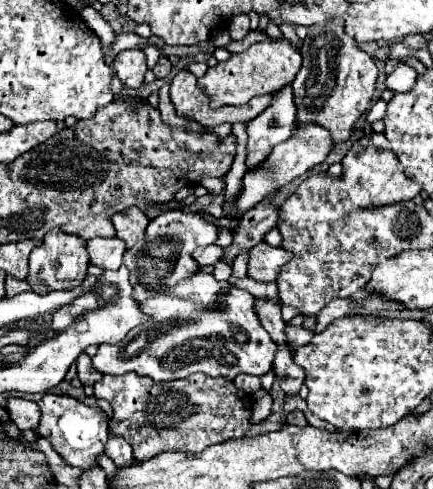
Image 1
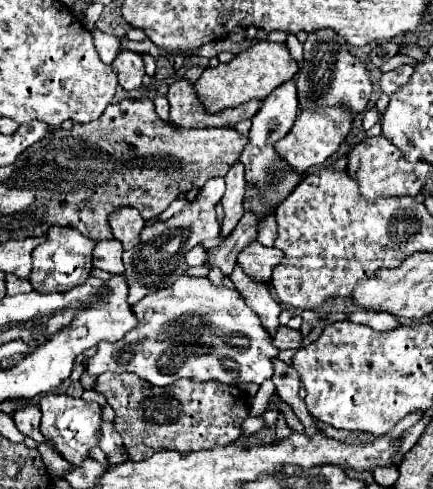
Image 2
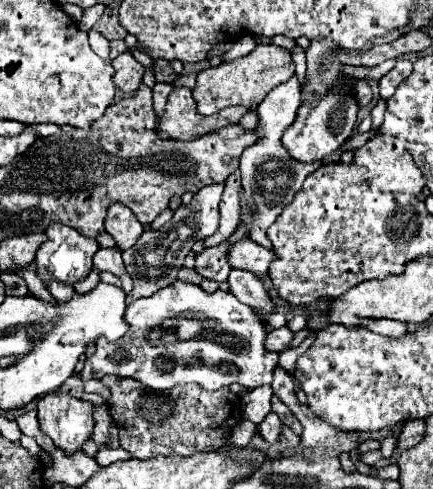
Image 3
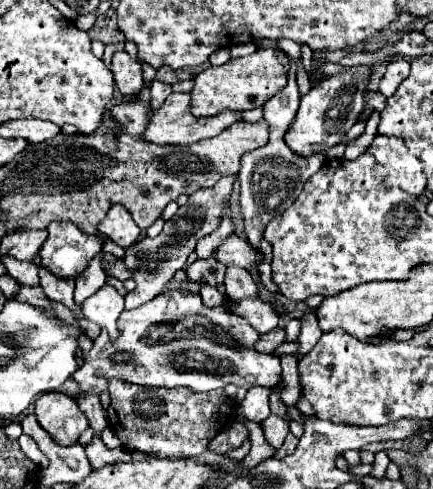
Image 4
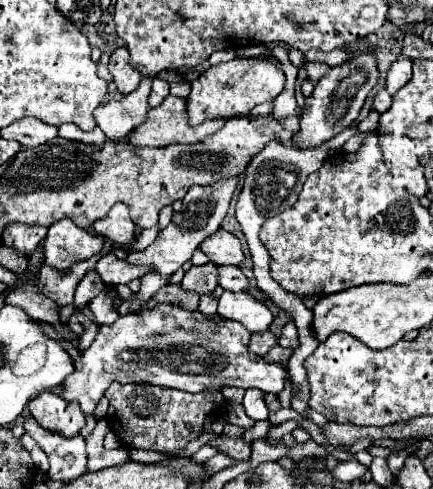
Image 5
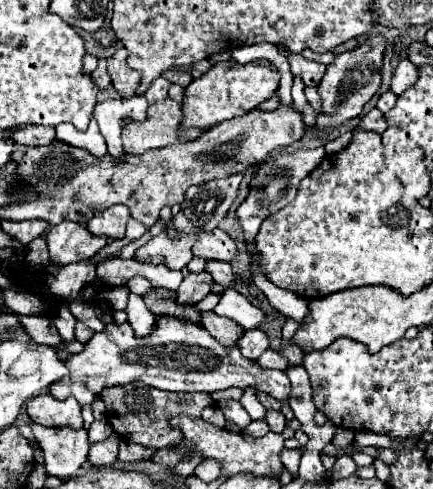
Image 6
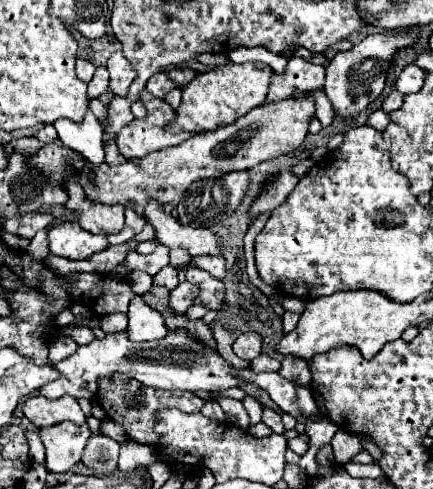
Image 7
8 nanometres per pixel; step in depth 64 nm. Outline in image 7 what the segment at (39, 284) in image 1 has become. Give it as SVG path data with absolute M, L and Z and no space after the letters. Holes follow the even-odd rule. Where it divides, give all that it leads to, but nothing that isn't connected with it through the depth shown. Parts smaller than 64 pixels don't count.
M60 222L52 226L48 232L48 240L50 240L52 254L68 260L84 260L108 248L106 236L86 232L76 222Z

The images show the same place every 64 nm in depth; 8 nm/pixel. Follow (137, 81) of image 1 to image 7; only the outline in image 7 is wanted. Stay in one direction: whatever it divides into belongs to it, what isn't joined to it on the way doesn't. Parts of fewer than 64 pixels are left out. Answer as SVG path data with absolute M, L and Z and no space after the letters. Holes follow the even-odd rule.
M116 52L108 58L106 68L110 72L110 90L116 96L124 96L128 92L132 80L136 78L136 72L134 72L132 64L124 58L122 52Z

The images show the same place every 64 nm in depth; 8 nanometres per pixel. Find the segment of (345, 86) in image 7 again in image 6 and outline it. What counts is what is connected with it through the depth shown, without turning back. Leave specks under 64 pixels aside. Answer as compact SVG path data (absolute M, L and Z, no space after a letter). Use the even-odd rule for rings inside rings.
M376 34L370 36L364 44L360 44L358 48L338 54L336 60L332 64L328 64L328 72L324 74L318 92L322 98L322 108L324 114L318 114L318 132L330 132L334 128L338 128L340 124L344 124L346 120L352 120L356 116L360 116L362 106L380 90L382 84L382 60L384 60L384 50L386 50L386 38Z

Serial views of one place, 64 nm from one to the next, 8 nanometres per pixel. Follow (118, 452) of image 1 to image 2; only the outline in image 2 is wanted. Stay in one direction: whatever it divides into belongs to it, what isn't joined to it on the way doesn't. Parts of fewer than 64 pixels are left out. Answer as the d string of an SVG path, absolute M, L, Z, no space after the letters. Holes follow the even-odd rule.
M102 422L98 446L100 446L106 454L114 454L116 450L124 450L122 440L120 440L120 434L114 430L114 424L112 424L112 422Z

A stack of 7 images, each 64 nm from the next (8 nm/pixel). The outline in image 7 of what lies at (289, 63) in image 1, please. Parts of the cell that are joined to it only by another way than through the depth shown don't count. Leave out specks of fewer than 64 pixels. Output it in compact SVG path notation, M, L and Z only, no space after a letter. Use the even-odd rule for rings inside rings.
M228 64L216 66L198 74L186 88L182 88L182 102L176 108L176 118L166 126L168 132L212 132L220 124L234 124L240 116L266 102L272 70L262 64Z

